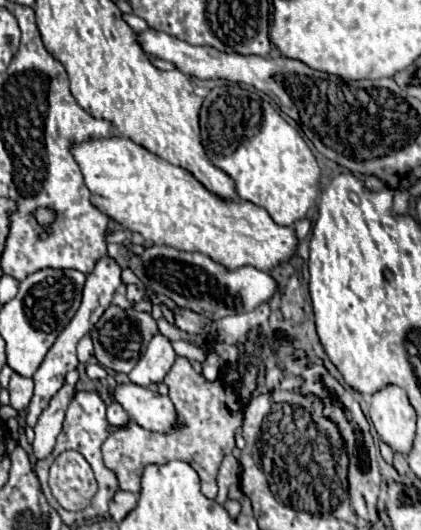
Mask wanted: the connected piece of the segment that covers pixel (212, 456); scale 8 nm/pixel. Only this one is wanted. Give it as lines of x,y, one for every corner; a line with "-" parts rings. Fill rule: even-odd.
176,358
174,366
164,378
164,384
168,386
170,398
180,418
186,422
186,428
176,434
156,434
140,428
130,420
118,430
114,430
102,444
104,464
110,470
114,470
118,480
122,480
122,490
140,492
142,470
148,464
166,464
170,460
184,460
184,462
190,462
192,468
198,472
202,482
202,492
212,500
216,498
216,474
218,474
220,462
226,452
234,450
234,436
238,430
242,430
246,404
258,384
258,366
250,362
240,362
240,360
234,362
232,366
238,368
240,372
240,378
234,384
228,384
222,378
208,382
202,374
194,372
192,364
186,358
-
226,388
230,388
230,402
240,402
240,408
234,408
228,402

